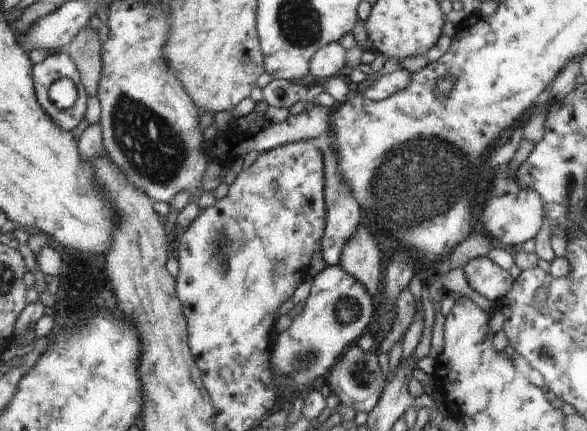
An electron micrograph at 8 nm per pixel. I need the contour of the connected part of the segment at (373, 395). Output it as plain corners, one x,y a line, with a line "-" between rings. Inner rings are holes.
356,344
349,346
329,372
328,386
343,406
348,405
356,412
370,413
380,401
386,377
380,368
376,350
364,352

